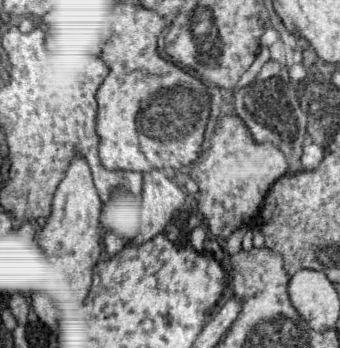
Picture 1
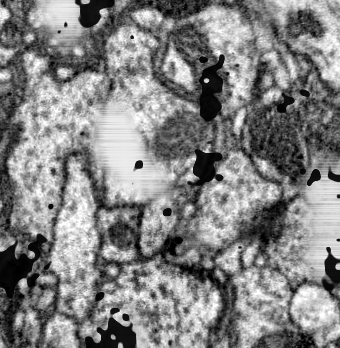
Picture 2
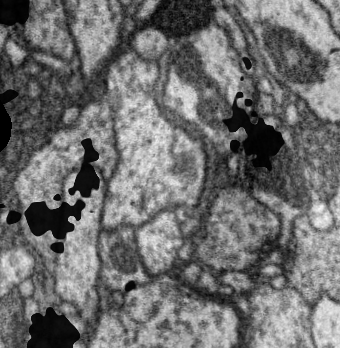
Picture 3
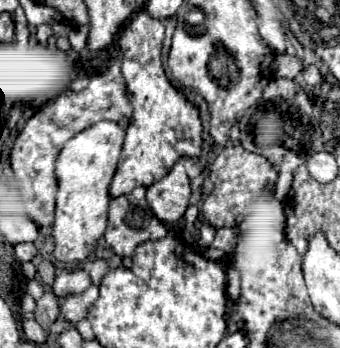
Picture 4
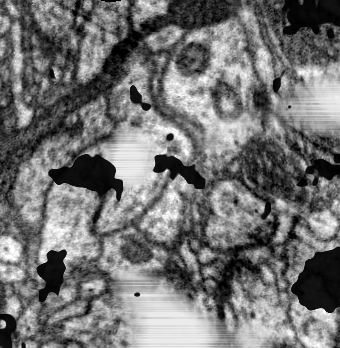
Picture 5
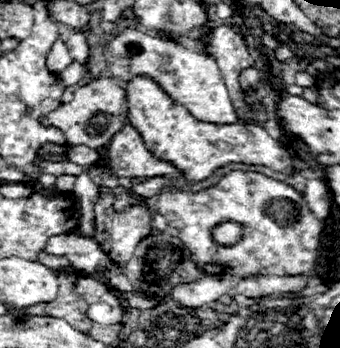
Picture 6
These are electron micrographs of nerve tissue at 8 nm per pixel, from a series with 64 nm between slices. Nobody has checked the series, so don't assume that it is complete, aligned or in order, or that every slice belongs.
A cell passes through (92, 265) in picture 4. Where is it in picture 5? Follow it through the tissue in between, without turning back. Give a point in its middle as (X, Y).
(94, 288)

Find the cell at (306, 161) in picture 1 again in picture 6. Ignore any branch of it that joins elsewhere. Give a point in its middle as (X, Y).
(108, 311)

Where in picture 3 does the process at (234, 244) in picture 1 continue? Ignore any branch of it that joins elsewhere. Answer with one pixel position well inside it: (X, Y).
(241, 281)

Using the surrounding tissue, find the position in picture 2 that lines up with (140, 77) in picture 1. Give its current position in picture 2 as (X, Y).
(146, 94)

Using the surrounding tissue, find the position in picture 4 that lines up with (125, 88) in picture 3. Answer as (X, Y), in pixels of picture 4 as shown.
(136, 43)

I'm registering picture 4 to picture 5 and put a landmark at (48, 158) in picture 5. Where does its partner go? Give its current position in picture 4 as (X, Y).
(50, 131)

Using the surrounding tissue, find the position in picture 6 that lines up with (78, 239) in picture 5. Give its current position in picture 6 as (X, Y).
(140, 69)

